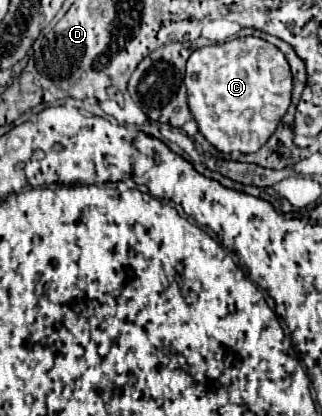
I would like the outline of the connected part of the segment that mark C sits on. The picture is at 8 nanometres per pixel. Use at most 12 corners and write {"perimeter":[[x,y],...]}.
{"perimeter":[[254,36],[188,58],[190,112],[250,154],[290,106],[284,54]]}

